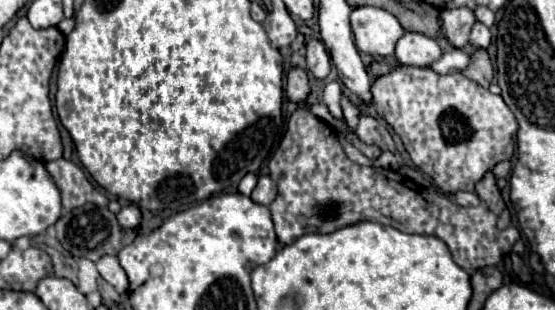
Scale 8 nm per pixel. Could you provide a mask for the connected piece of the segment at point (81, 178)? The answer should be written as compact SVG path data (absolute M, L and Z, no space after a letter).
M59 158L47 162L45 168L61 192L61 204L65 210L79 208L81 204L87 202L97 206L107 206L107 198L93 188L93 184L87 180L87 176L77 164Z

